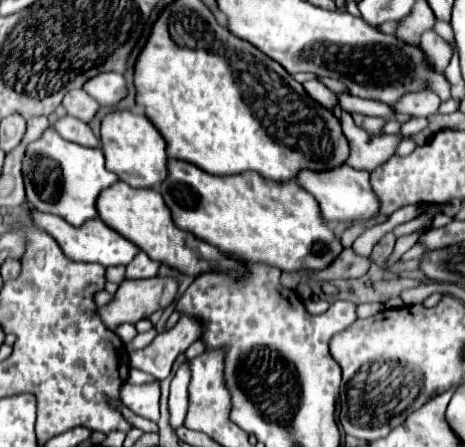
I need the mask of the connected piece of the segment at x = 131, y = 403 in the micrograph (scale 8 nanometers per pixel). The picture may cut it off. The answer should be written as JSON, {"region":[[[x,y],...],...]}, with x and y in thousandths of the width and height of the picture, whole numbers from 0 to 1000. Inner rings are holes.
{"region":[[[327,852],[323,861],[267,861],[258,870],[262,902],[292,928],[340,942],[340,897],[344,897],[344,857]]]}

